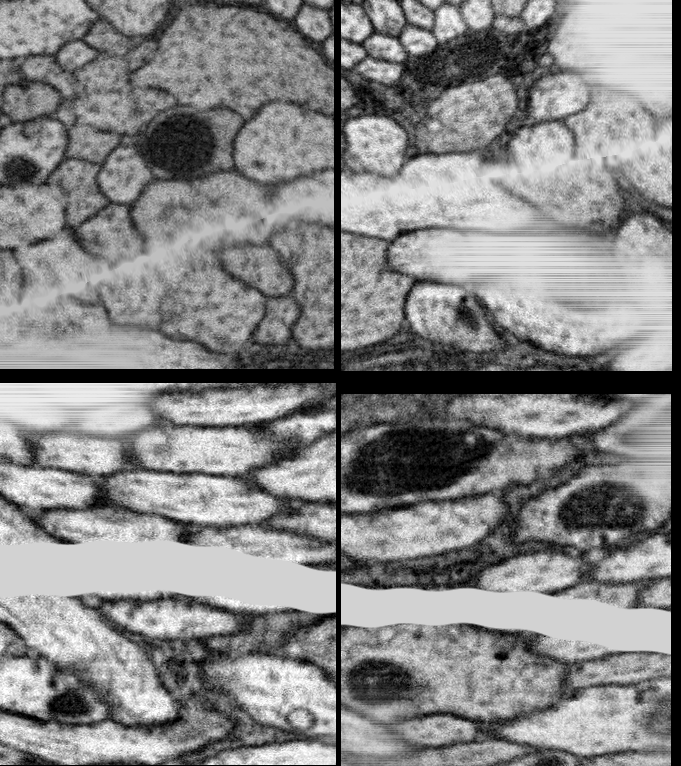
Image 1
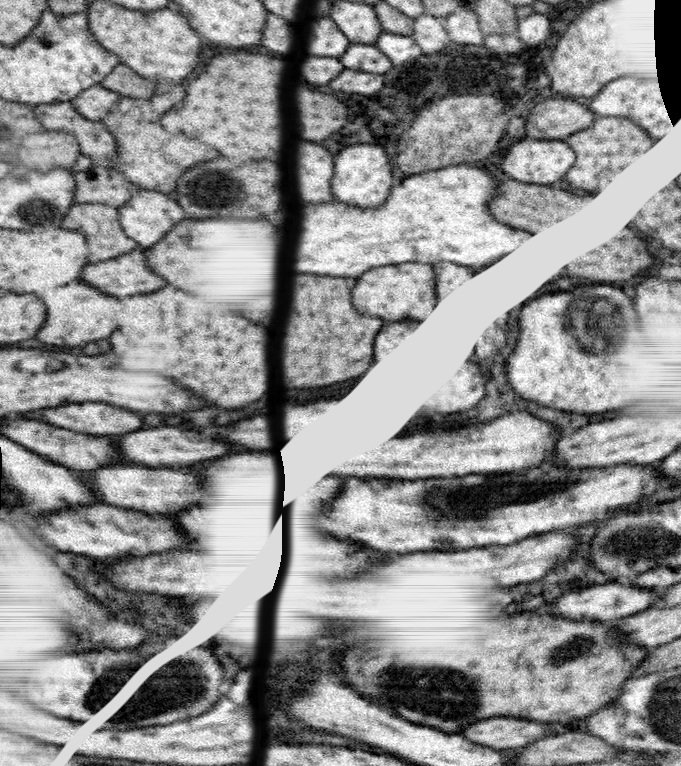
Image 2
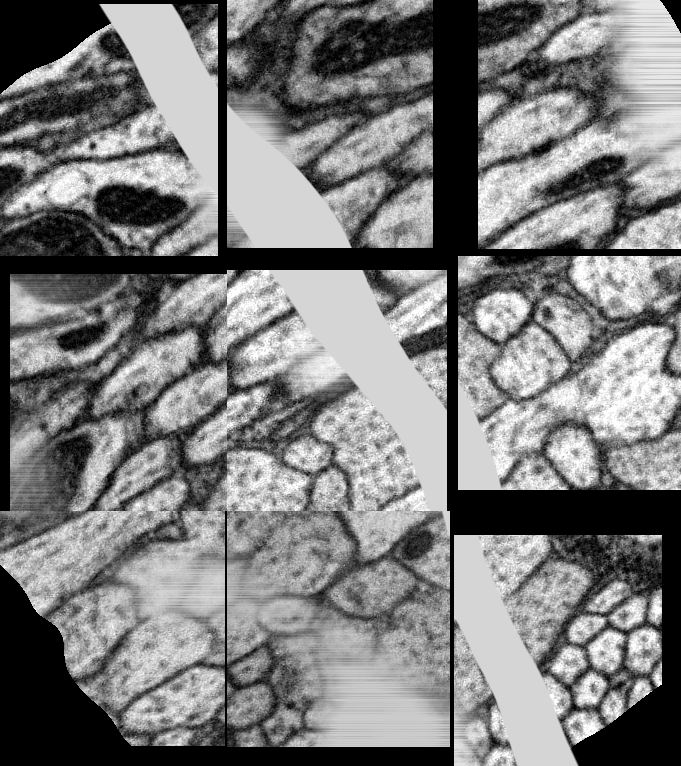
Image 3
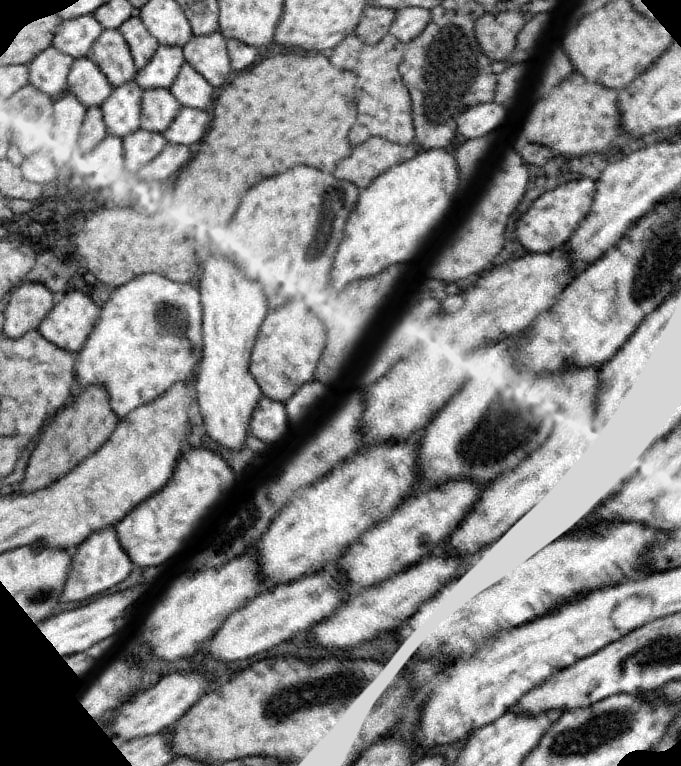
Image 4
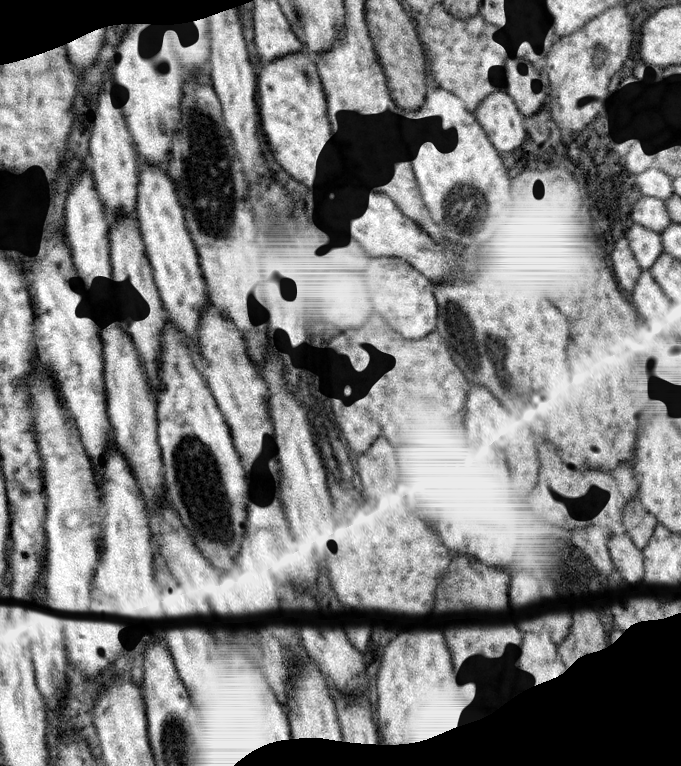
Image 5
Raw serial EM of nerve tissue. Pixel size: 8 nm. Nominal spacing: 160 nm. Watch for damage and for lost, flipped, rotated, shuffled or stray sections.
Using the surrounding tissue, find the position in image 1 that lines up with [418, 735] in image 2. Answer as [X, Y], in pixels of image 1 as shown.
[387, 733]

